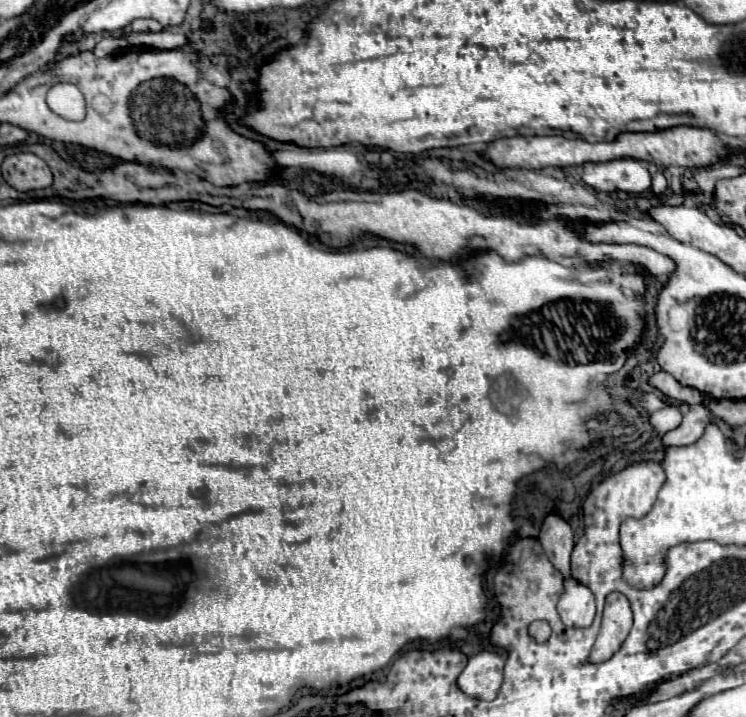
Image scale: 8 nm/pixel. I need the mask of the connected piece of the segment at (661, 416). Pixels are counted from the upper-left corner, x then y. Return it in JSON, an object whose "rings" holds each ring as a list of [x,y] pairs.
{"rings":[[[665,407],[665,409],[659,409],[655,413],[651,413],[651,425],[663,435],[667,431],[673,431],[681,425],[683,421],[683,415],[677,411],[677,407]]]}

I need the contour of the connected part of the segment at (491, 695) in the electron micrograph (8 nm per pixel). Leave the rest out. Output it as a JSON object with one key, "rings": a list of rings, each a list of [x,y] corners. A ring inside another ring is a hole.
{"rings":[[[481,651],[469,659],[465,671],[459,675],[459,687],[463,693],[491,701],[497,697],[503,683],[505,659],[493,651]]]}

